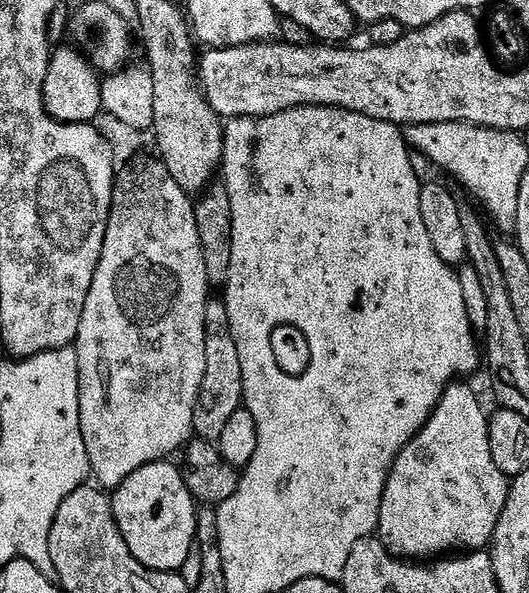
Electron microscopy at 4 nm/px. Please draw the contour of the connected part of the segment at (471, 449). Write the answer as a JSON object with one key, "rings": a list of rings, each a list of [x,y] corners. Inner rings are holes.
{"rings":[[[452,383],[446,391],[443,392],[442,399],[431,414],[431,419],[427,421],[426,426],[420,435],[416,436],[397,459],[395,465],[391,467],[391,475],[387,477],[387,489],[383,492],[383,507],[379,518],[378,535],[382,543],[394,555],[400,558],[410,558],[415,562],[430,561],[430,556],[434,558],[443,558],[448,554],[458,553],[460,550],[483,550],[494,541],[495,531],[499,525],[499,519],[503,517],[503,511],[507,508],[507,497],[509,495],[509,478],[497,466],[497,462],[491,453],[491,425],[489,423],[488,413],[483,413],[483,408],[479,405],[479,400],[475,397],[475,392],[471,388],[466,388],[466,383]],[[427,444],[435,451],[435,464],[427,464]]]}

